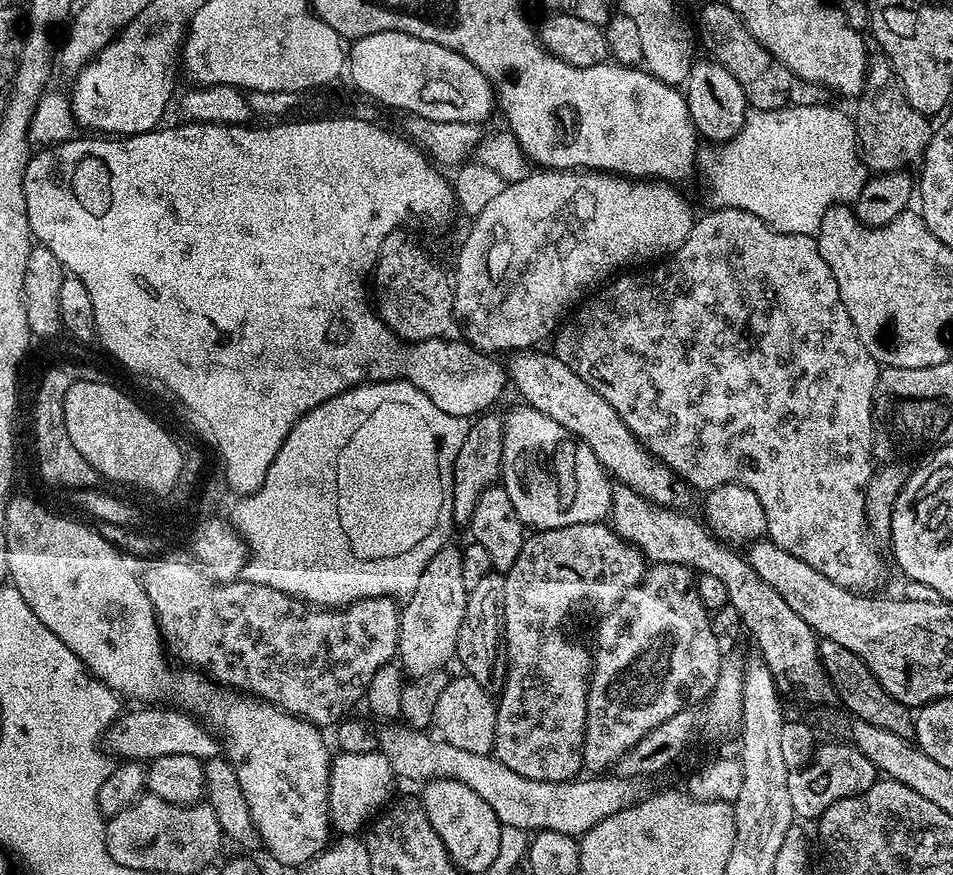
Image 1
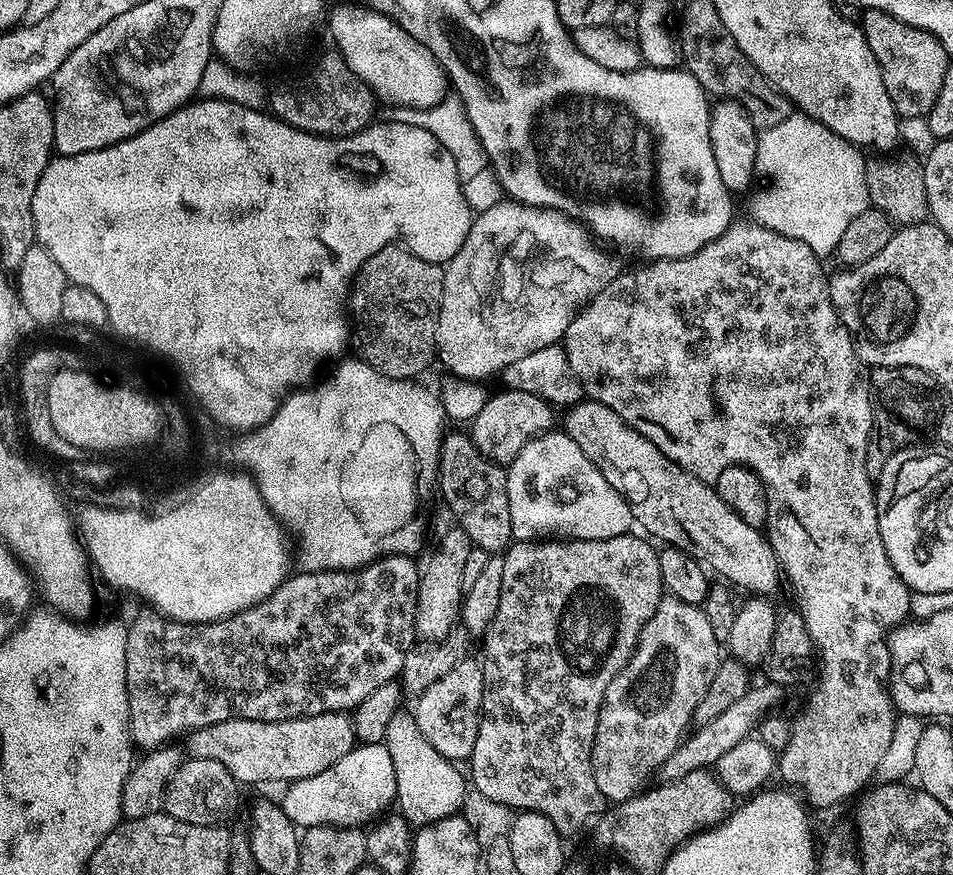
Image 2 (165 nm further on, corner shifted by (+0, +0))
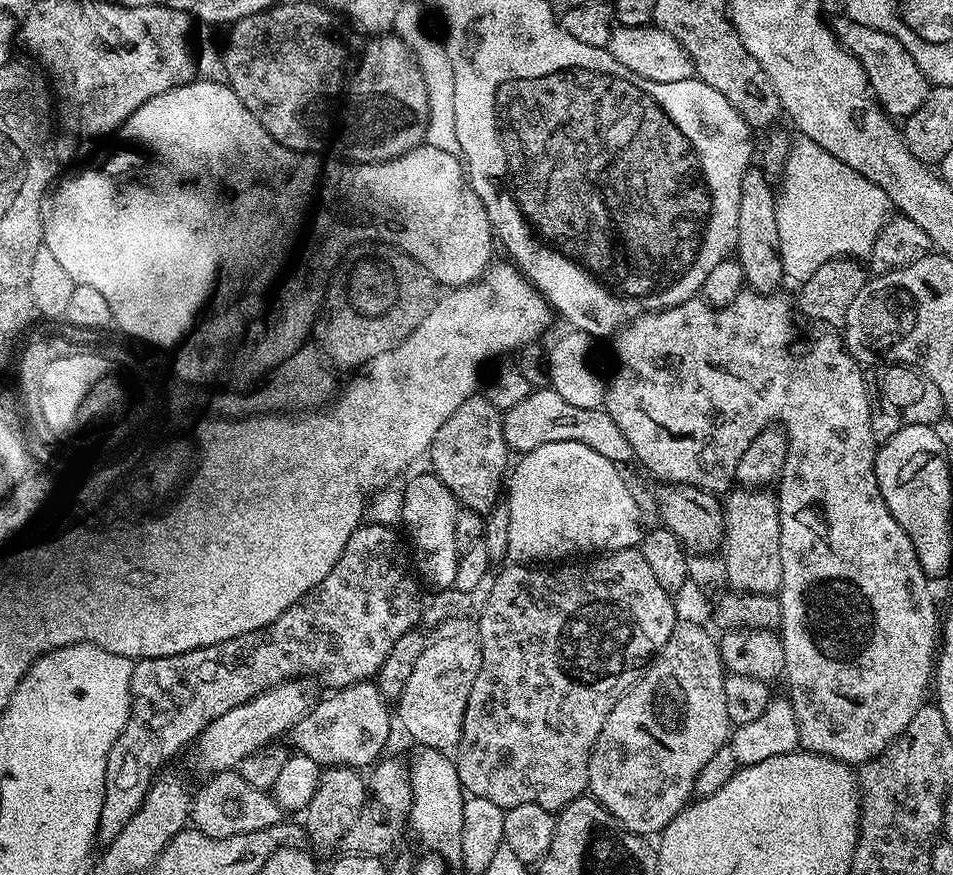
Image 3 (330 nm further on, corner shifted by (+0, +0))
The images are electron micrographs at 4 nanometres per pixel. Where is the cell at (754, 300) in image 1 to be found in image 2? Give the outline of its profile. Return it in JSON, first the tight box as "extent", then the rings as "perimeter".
{"extent":[562,222,914,809],"perimeter":[[[733,222],[729,224],[728,229],[717,240],[710,242],[706,246],[702,246],[702,250],[698,250],[686,258],[656,260],[640,266],[637,272],[624,272],[621,276],[620,273],[613,275],[611,282],[587,306],[581,308],[576,313],[574,322],[570,322],[570,326],[566,330],[562,341],[566,358],[569,360],[570,370],[576,376],[578,382],[581,383],[583,395],[587,399],[602,402],[602,406],[610,406],[610,410],[614,410],[614,414],[618,414],[618,418],[622,418],[622,422],[626,422],[634,430],[638,430],[638,434],[642,434],[642,438],[650,438],[650,442],[654,442],[654,446],[658,446],[658,450],[662,450],[662,454],[666,454],[666,458],[670,458],[670,462],[682,466],[682,470],[694,474],[694,478],[698,478],[710,485],[715,485],[718,474],[722,474],[722,470],[726,470],[735,464],[743,464],[745,468],[750,468],[756,472],[758,478],[762,478],[764,489],[768,491],[766,539],[774,550],[776,561],[780,563],[783,579],[786,581],[786,584],[792,587],[792,592],[796,595],[797,605],[795,604],[795,607],[800,613],[801,620],[804,621],[804,631],[808,633],[808,639],[812,641],[815,655],[817,657],[820,655],[820,677],[817,678],[816,685],[813,686],[812,693],[809,694],[808,701],[804,704],[804,712],[798,713],[796,720],[794,716],[794,719],[791,721],[790,742],[778,753],[778,776],[781,776],[788,783],[785,785],[798,789],[810,804],[812,802],[813,805],[811,804],[811,807],[813,809],[815,809],[814,807],[832,808],[835,804],[840,804],[843,800],[850,799],[855,792],[862,791],[867,786],[868,779],[875,774],[876,767],[883,762],[884,755],[892,748],[892,739],[896,736],[896,716],[898,717],[898,709],[892,701],[892,693],[890,691],[892,652],[888,649],[888,639],[892,636],[894,630],[899,629],[909,619],[907,617],[908,611],[911,610],[912,599],[914,599],[913,593],[904,585],[902,578],[894,570],[894,566],[890,566],[890,558],[886,554],[886,546],[882,546],[882,530],[878,530],[878,510],[876,509],[874,480],[866,470],[866,446],[872,433],[872,385],[870,383],[870,376],[860,357],[856,355],[856,346],[852,343],[852,335],[849,334],[848,327],[842,323],[840,315],[836,313],[836,307],[828,289],[830,280],[827,275],[824,277],[824,268],[820,264],[823,264],[821,257],[816,256],[814,250],[810,250],[810,246],[806,246],[794,238],[786,238],[786,234],[778,234],[774,230],[764,228],[761,224],[755,222],[749,222],[749,224]]]}

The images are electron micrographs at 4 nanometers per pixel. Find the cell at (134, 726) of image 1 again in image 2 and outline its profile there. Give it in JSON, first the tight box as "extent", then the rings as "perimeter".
{"extent":[186,712,356,784],"perimeter":[[[327,712],[282,722],[227,720],[187,733],[186,752],[194,760],[222,762],[237,784],[280,784],[314,778],[355,748],[356,726],[347,712]]]}

